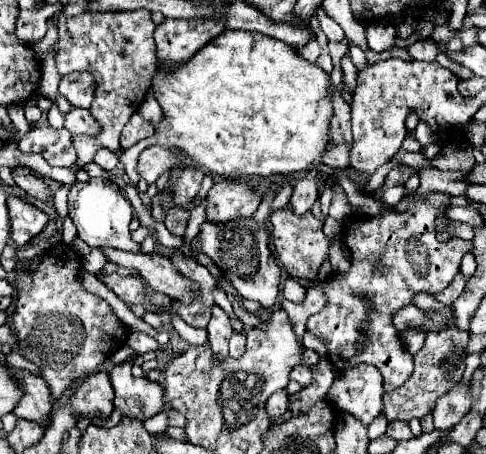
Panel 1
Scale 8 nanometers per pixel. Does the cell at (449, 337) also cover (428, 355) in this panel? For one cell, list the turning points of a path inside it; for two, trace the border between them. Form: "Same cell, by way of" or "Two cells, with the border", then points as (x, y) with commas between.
Same cell, by way of (436, 343)

